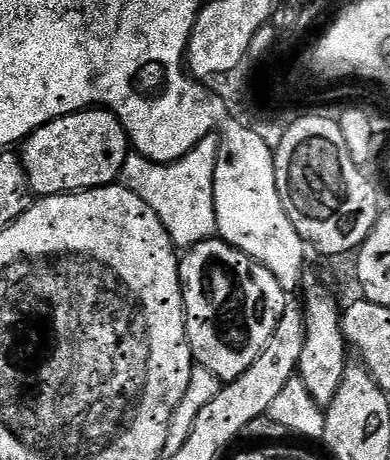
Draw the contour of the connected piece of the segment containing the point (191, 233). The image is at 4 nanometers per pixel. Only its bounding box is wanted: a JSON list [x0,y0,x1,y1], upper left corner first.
[120,135,219,251]

